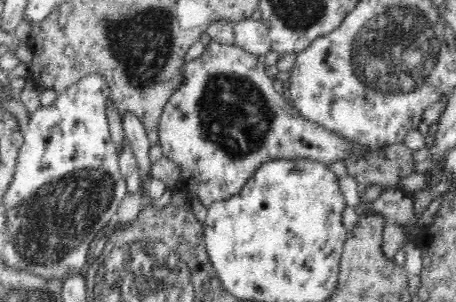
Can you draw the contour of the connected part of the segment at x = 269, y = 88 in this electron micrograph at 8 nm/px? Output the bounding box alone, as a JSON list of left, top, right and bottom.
[156,41,361,207]

